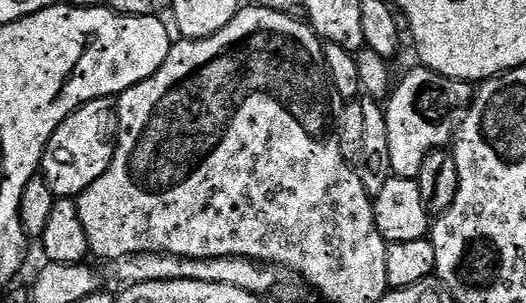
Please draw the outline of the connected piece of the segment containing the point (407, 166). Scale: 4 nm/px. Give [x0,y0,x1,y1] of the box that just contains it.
[384,67,476,178]

